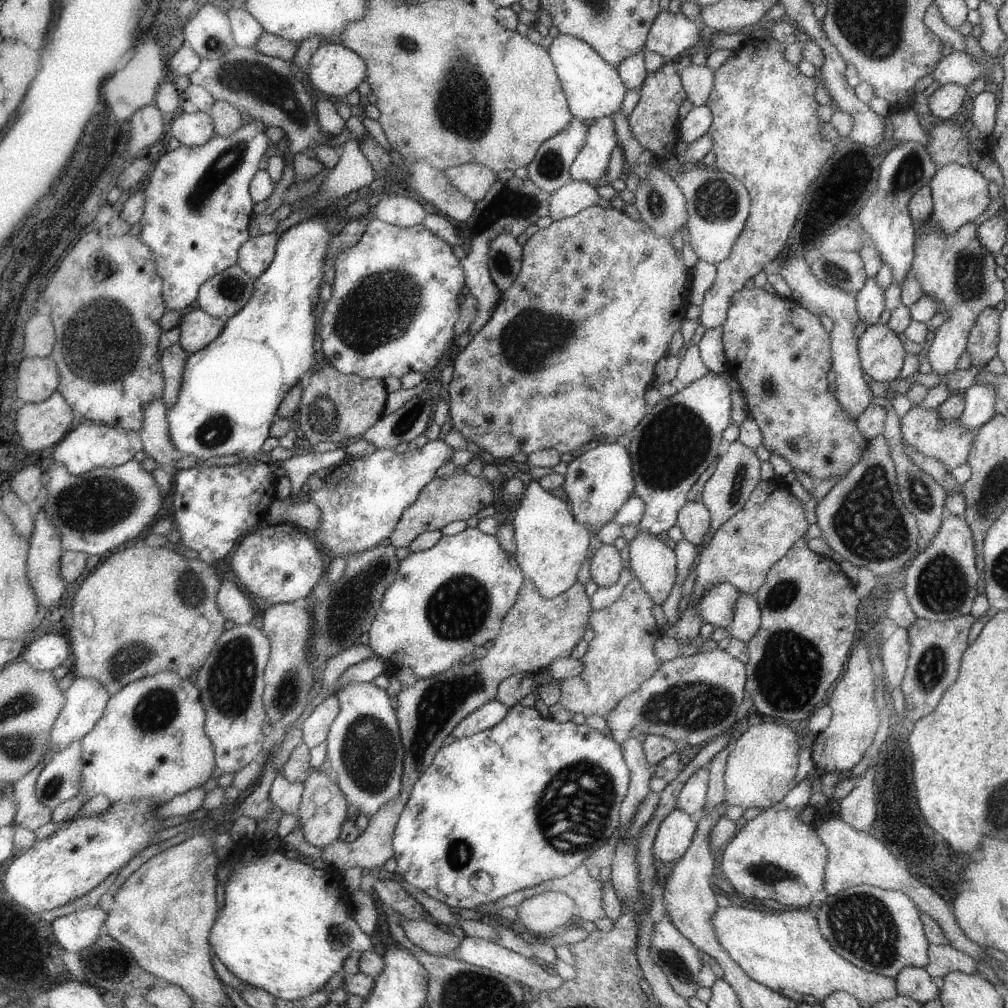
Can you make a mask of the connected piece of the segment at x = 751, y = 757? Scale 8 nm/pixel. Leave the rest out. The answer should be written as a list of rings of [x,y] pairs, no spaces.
[[[766,722],[747,728],[734,742],[723,772],[724,802],[739,805],[744,810],[750,807],[765,808],[779,802],[795,786],[797,770],[797,734],[784,724]]]

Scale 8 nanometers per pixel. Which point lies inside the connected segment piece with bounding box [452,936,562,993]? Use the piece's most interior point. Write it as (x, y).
(479, 952)

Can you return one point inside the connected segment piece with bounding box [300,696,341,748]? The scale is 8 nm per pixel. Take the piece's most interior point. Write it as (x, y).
(316, 726)

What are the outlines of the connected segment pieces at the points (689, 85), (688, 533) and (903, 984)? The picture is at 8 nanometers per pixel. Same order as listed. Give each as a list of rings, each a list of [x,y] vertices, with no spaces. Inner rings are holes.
[[[691,64],[680,70],[679,76],[689,102],[693,106],[705,105],[713,91],[711,89],[713,72],[705,65]]]
[[[687,502],[683,504],[683,508],[679,508],[678,516],[675,516],[675,526],[681,530],[686,542],[701,547],[705,532],[710,532],[710,512],[702,502]]]
[[[904,967],[895,980],[897,995],[917,1000],[923,1005],[939,996],[939,989],[931,982],[925,968]]]

